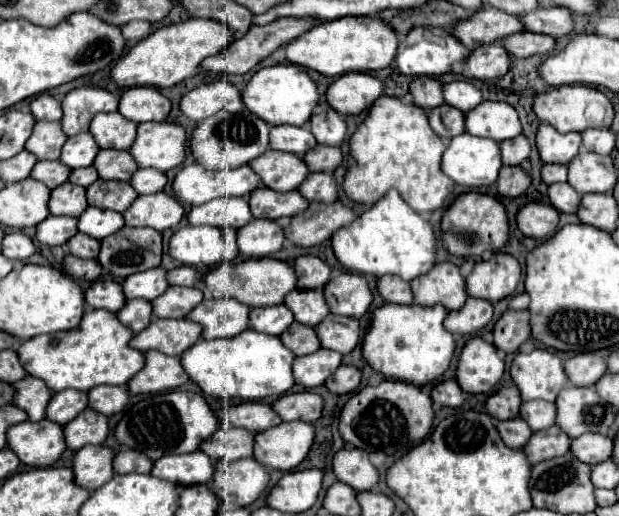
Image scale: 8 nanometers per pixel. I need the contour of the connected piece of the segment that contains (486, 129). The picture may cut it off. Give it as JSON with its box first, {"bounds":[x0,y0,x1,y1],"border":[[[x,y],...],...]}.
{"bounds":[465,102,523,142],"border":[[[481,102],[467,112],[465,124],[469,134],[493,138],[497,142],[515,138],[523,132],[517,110],[507,102]]]}

